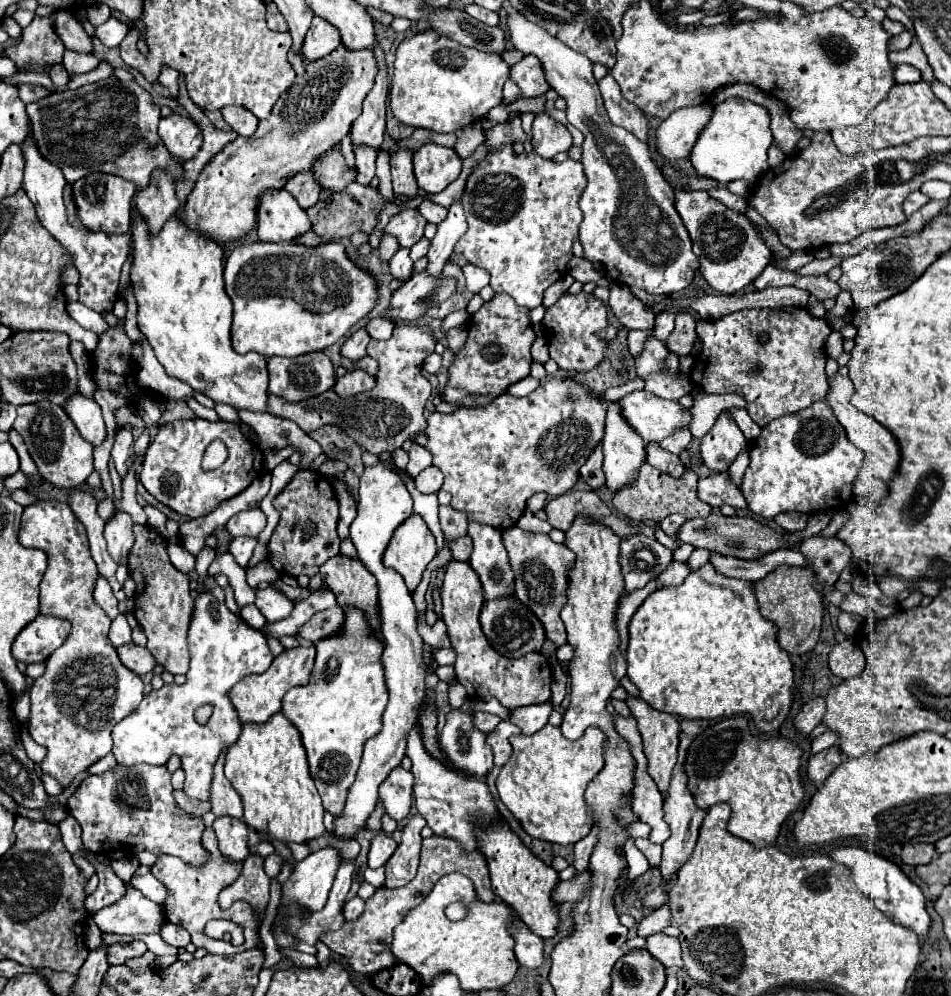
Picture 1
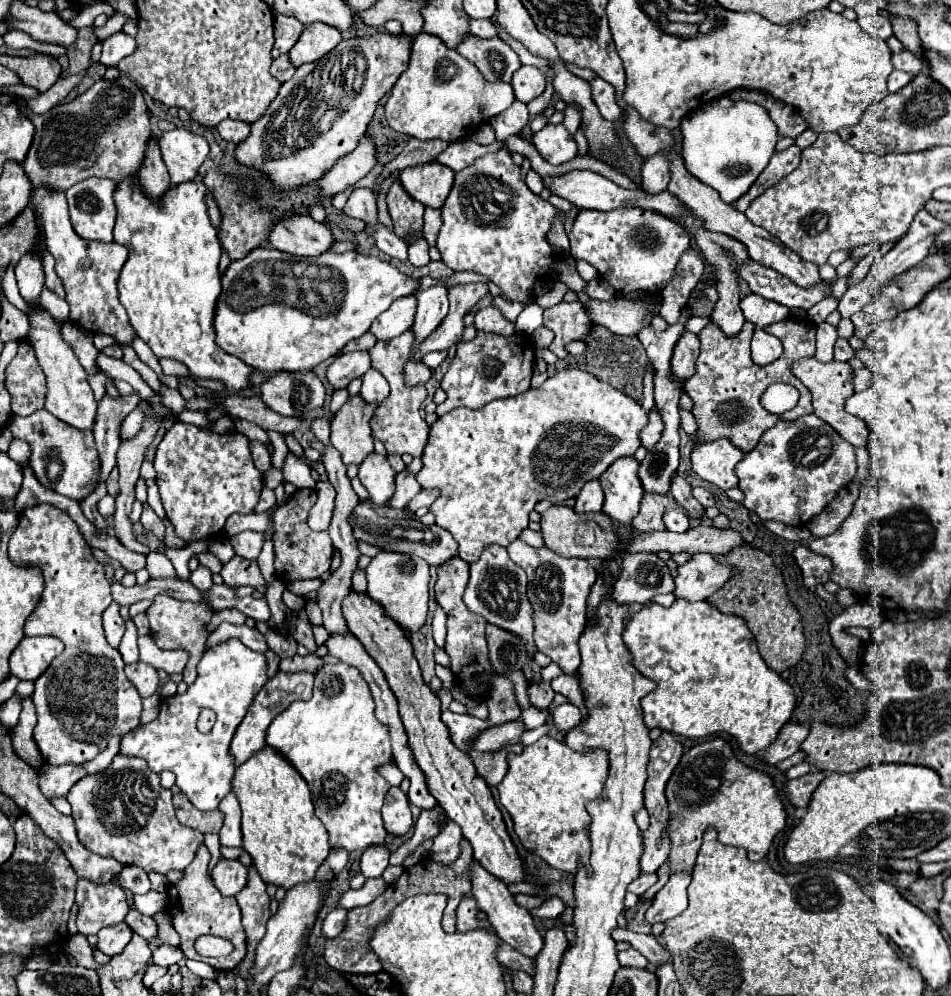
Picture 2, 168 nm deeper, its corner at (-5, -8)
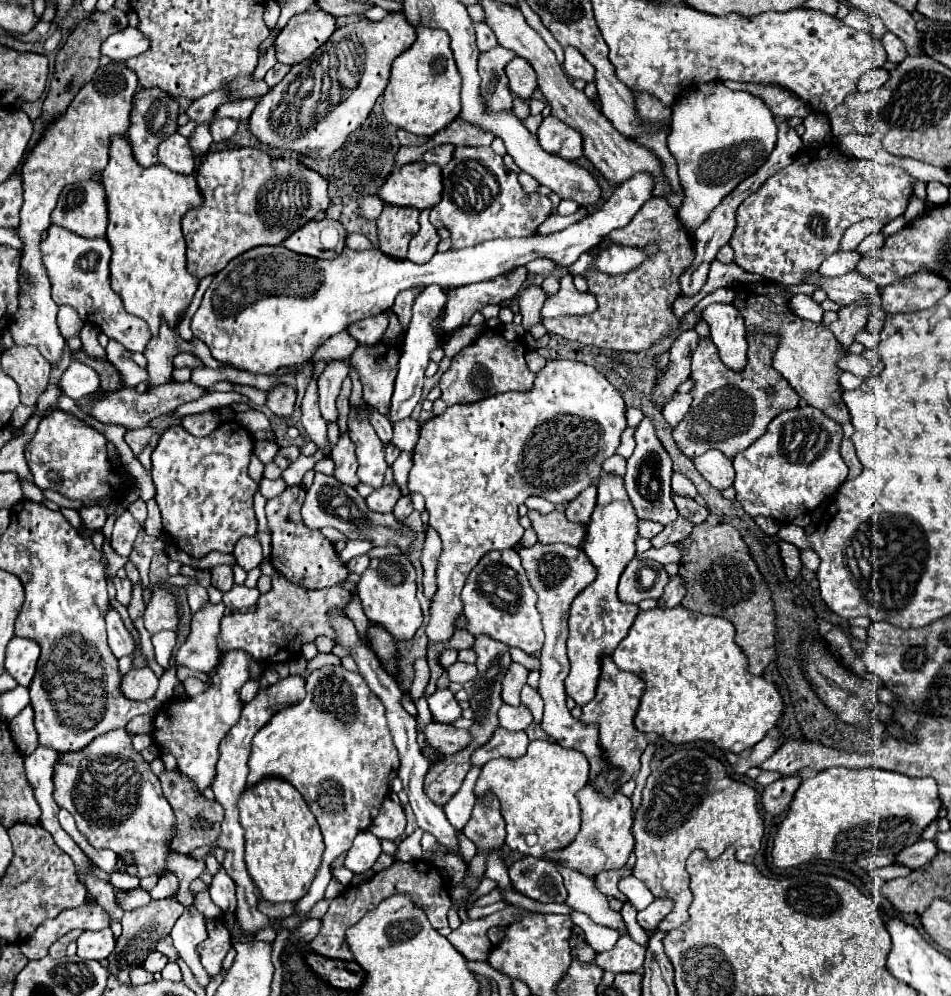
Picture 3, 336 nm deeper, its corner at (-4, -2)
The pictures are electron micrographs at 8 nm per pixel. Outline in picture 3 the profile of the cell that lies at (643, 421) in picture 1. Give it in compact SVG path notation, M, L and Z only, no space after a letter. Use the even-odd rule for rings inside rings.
M561 359L549 361L537 373L535 385L529 391L523 391L523 393L501 393L501 395L491 395L491 397L475 401L475 403L451 405L451 407L445 409L445 413L433 417L431 421L427 421L421 427L421 437L419 437L419 443L415 445L415 451L413 451L413 469L409 471L407 487L409 487L409 493L421 493L425 497L425 509L429 513L429 525L443 539L443 555L441 555L439 567L437 567L437 585L439 585L439 589L437 589L435 599L431 601L431 621L427 625L427 637L429 637L429 641L445 641L445 639L449 639L453 635L453 631L455 631L453 623L459 617L459 613L463 611L463 603L461 603L459 595L461 595L461 589L463 589L465 579L467 579L469 571L473 569L473 565L487 551L509 549L509 547L515 547L521 541L525 529L519 525L517 507L521 503L525 503L525 499L531 497L531 495L545 497L545 499L549 499L553 503L569 503L571 499L575 499L583 489L587 489L587 485L593 485L593 483L599 481L601 465L603 465L605 459L615 455L615 449L619 447L619 441L621 441L621 433L625 429L627 429L627 407L625 407L625 401L623 401L621 393L607 381L607 377L603 377L591 365L585 365L585 363L579 363L579 361L561 361Z

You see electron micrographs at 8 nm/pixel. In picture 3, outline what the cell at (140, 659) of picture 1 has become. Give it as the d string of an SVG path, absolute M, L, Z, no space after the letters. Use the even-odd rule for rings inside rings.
M131 669L125 677L123 677L123 693L125 697L131 697L135 701L147 701L155 695L157 691L157 675L149 669Z

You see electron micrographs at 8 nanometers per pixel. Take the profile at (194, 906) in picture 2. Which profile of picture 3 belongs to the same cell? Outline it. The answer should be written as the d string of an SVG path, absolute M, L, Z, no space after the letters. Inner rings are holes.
M213 917L213 919L205 919L207 925L207 933L209 937L197 945L197 953L201 957L203 967L207 969L209 975L217 975L221 971L221 963L227 957L231 945L231 935L225 927L223 917Z

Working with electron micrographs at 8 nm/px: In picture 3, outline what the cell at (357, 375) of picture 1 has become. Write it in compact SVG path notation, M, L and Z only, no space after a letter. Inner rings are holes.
M341 433L337 445L331 451L331 459L335 461L335 477L351 487L359 483L357 479L357 461L355 461L355 443L351 441L349 433Z

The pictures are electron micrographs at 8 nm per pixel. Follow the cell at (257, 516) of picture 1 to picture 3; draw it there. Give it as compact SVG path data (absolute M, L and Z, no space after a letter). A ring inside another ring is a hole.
M255 535L241 537L241 541L237 541L237 545L235 545L233 555L237 559L237 565L241 565L245 571L251 571L253 567L259 567L259 563L263 561L261 543Z

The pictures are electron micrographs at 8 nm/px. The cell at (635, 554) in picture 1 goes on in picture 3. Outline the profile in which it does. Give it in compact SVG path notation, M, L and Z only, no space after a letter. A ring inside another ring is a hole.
M633 557L631 563L625 567L621 579L619 579L619 599L625 603L635 603L635 605L643 599L659 599L663 595L667 581L669 581L669 575L663 569L663 565L659 565L657 561L651 561L651 559ZM641 567L651 567L657 573L651 589L643 589L641 581L639 581L639 569Z

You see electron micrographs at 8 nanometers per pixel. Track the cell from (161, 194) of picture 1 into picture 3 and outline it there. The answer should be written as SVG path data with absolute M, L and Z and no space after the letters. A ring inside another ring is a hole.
M141 89L135 95L133 101L133 111L131 111L131 127L129 127L129 143L135 155L135 161L143 167L153 167L159 163L157 157L157 147L163 139L167 139L171 133L177 131L177 115L179 115L179 105L175 99L171 99L167 93L161 89Z

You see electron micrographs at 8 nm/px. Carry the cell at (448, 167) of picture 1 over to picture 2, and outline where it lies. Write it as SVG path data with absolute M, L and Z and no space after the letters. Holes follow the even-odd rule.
M434 161L404 169L400 173L400 183L414 201L420 201L424 207L440 209L452 189L454 171Z

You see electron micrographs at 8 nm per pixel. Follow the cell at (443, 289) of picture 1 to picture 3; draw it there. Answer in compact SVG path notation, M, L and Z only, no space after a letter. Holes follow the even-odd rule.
M387 309L385 313L379 313L379 317L369 317L367 321L357 321L351 325L349 333L363 345L375 345L381 341L383 333L387 331L387 321L393 315L393 309Z

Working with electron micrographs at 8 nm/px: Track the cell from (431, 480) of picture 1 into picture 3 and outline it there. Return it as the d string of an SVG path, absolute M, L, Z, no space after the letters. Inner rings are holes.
M403 495L403 497L397 501L393 515L397 517L397 521L403 521L403 517L411 515L411 511L413 511L413 501L411 501L409 495Z

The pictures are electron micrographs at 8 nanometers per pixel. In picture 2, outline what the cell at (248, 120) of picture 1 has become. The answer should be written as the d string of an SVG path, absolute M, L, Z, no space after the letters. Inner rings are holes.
M224 119L220 125L216 125L216 131L224 141L232 143L242 143L250 135L250 125L244 121L234 121L234 119Z

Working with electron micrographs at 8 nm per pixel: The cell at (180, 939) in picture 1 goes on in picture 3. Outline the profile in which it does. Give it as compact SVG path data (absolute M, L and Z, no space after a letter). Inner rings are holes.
M153 951L145 961L143 961L143 967L147 969L147 971L151 971L151 973L159 973L159 971L163 971L163 967L167 965L167 955L163 955L163 953L159 953L159 951Z

